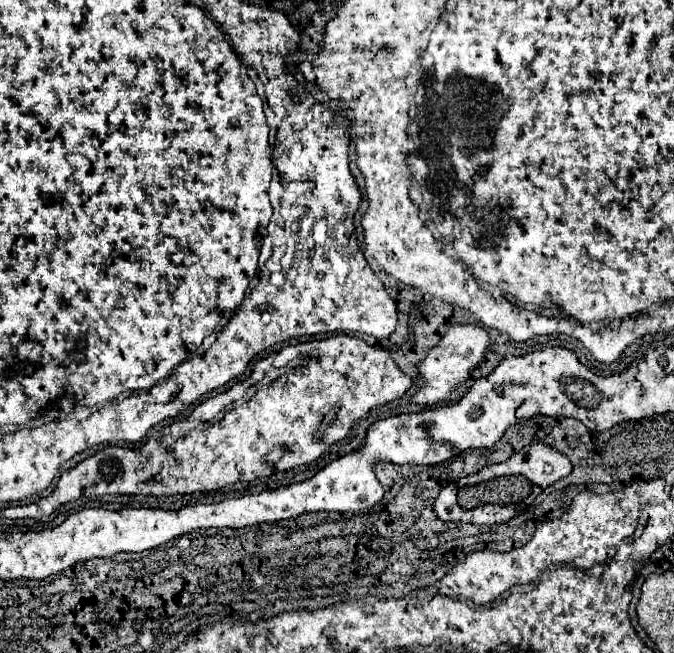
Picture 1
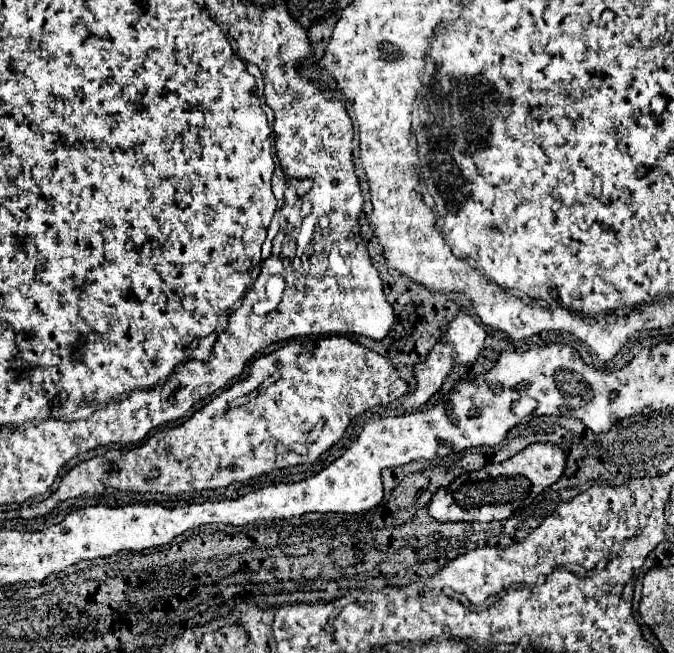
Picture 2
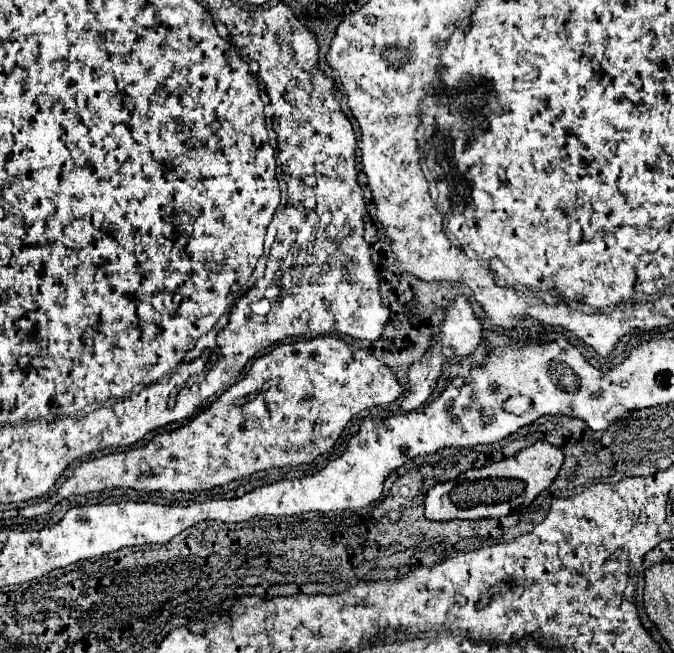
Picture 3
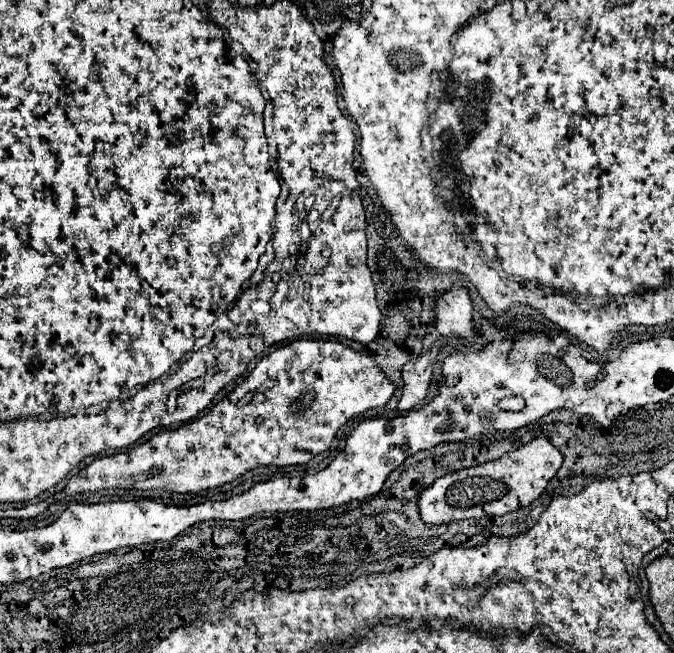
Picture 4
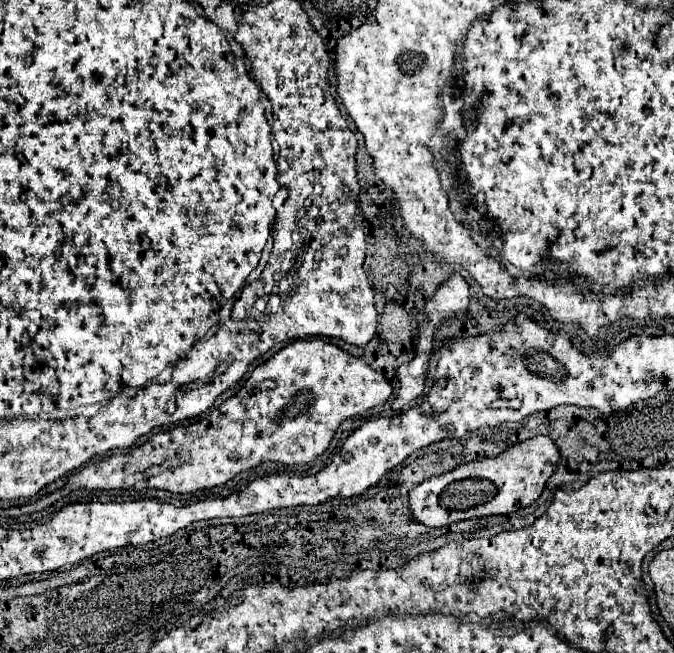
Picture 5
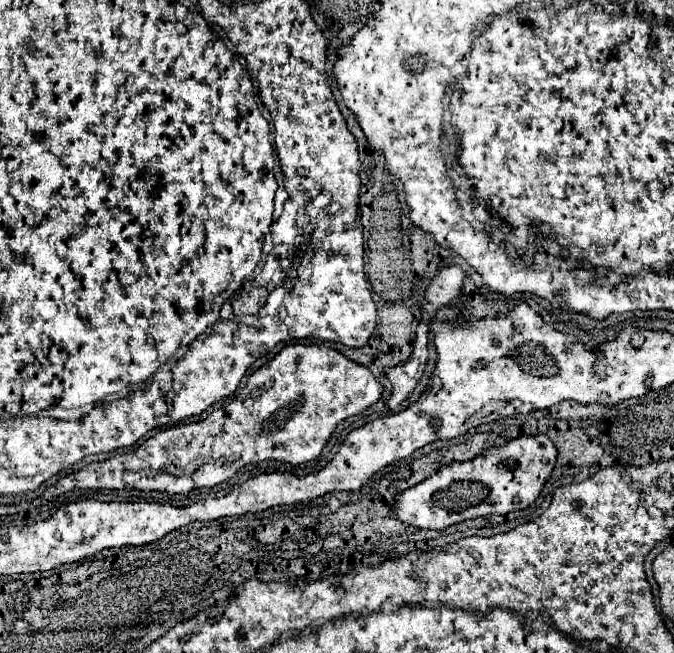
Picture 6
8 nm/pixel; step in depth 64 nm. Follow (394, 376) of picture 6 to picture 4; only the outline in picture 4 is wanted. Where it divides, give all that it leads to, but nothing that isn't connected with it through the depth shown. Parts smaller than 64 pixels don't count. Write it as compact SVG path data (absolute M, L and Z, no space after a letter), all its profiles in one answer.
M414 362L404 366L404 372L402 372L404 392L402 392L402 398L398 402L400 412L408 412L408 410L412 410L412 408L416 408L424 402L424 398L428 394L428 388L430 388L432 372L434 372L434 368L426 368L422 374L418 374L414 370Z

